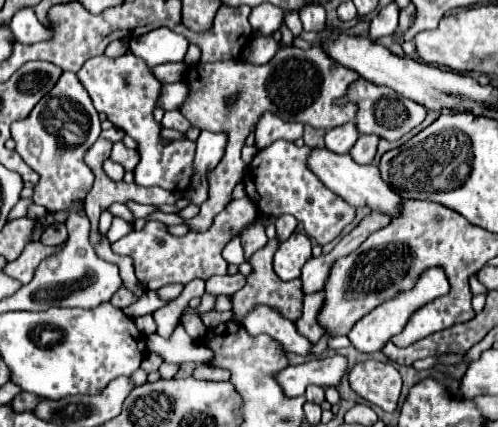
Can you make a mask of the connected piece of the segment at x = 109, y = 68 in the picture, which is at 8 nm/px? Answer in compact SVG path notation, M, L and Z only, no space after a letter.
M125 53L117 59L99 55L87 59L87 63L79 69L77 77L91 95L95 109L99 113L105 113L107 119L113 125L117 125L117 129L123 129L137 141L137 151L141 159L133 171L135 183L143 187L157 185L167 191L183 193L189 187L189 179L193 173L195 143L193 141L169 141L167 145L163 143L161 139L163 125L153 117L153 109L157 105L155 99L159 99L161 95L161 83L151 75L149 67L131 53Z

